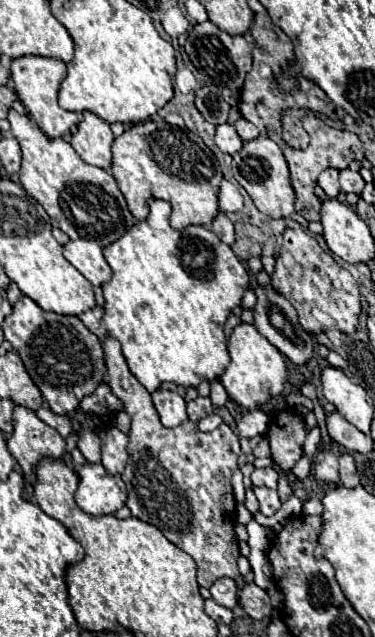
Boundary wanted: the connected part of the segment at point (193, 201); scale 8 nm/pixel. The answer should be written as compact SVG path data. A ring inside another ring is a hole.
M149 120L129 126L123 136L113 142L113 178L117 180L131 214L137 220L149 214L149 194L167 200L173 206L173 228L185 230L187 226L211 226L219 214L219 186L223 172L217 158L205 142L187 128L169 126L165 120Z

